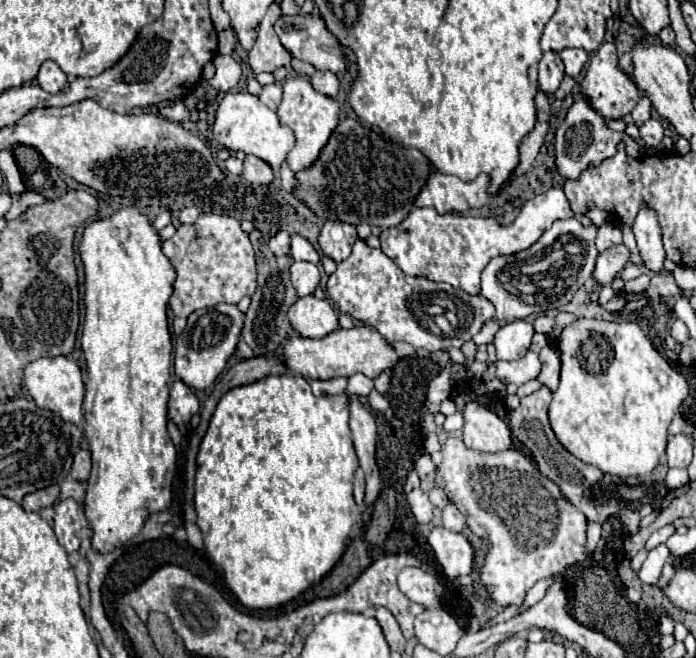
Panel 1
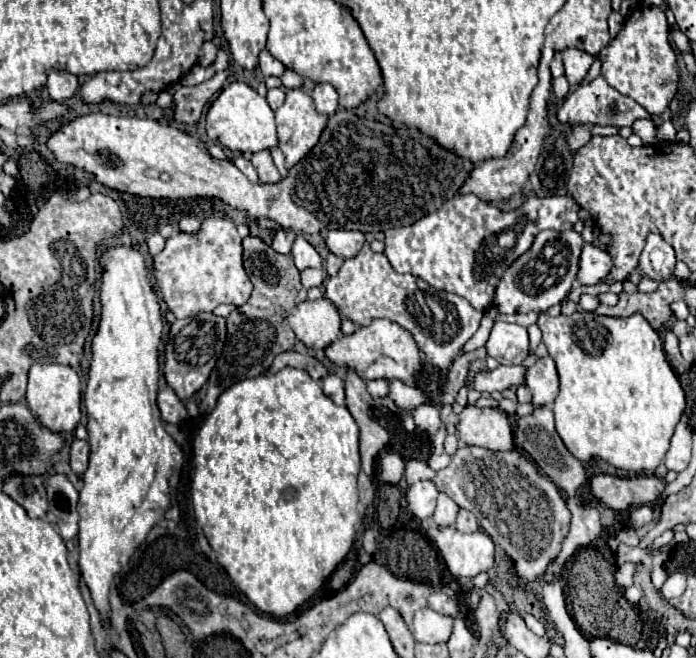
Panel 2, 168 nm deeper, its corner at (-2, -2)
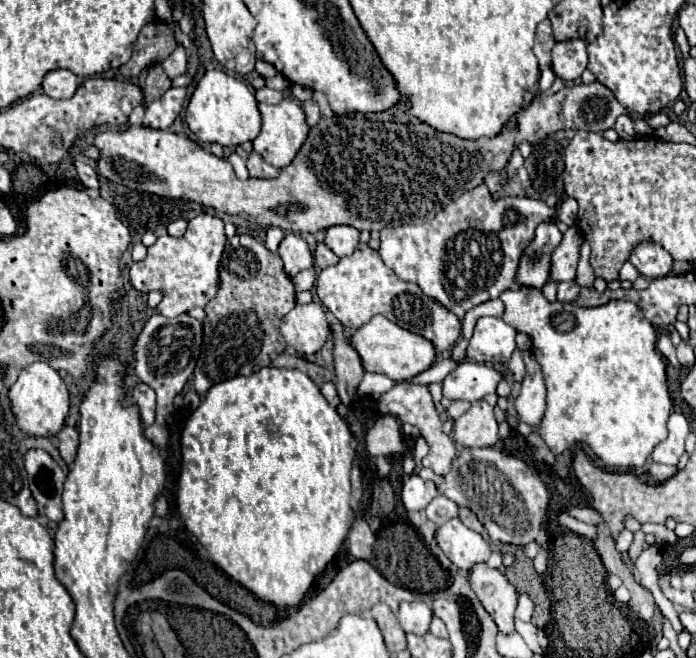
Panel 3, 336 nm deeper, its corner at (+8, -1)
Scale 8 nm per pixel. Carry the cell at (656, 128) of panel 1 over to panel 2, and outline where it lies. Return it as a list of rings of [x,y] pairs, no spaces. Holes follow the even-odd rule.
[[[638,119],[638,121],[632,125],[632,129],[634,129],[634,133],[636,133],[646,145],[656,143],[656,125],[654,125],[652,119]]]

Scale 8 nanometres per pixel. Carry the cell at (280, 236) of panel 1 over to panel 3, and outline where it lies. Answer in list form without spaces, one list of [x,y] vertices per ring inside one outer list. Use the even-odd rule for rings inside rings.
[[[268,228],[268,232],[266,232],[266,248],[276,252],[280,242],[282,242],[282,238],[284,238],[284,230],[282,228]]]

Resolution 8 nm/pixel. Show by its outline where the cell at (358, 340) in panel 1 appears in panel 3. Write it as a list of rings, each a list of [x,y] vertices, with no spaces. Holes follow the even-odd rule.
[[[380,314],[374,316],[366,326],[356,330],[350,342],[358,350],[364,370],[384,374],[392,380],[412,380],[420,372],[428,370],[436,360],[436,348],[430,340],[400,328],[398,324],[390,322],[386,316],[380,316]]]

